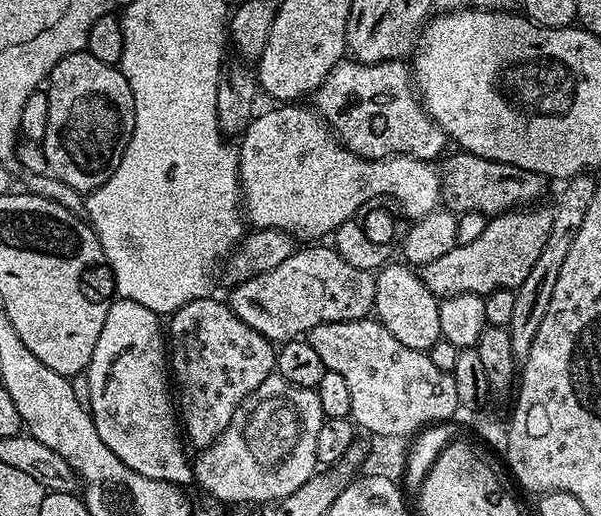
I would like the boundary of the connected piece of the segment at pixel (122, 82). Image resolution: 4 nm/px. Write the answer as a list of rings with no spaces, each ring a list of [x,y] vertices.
[[[87,51],[72,53],[55,63],[49,73],[47,92],[51,112],[47,115],[43,148],[49,164],[48,172],[54,173],[63,184],[78,189],[81,195],[88,195],[111,179],[115,167],[119,167],[119,159],[123,159],[123,151],[127,151],[135,127],[133,92],[117,65],[103,63]]]

